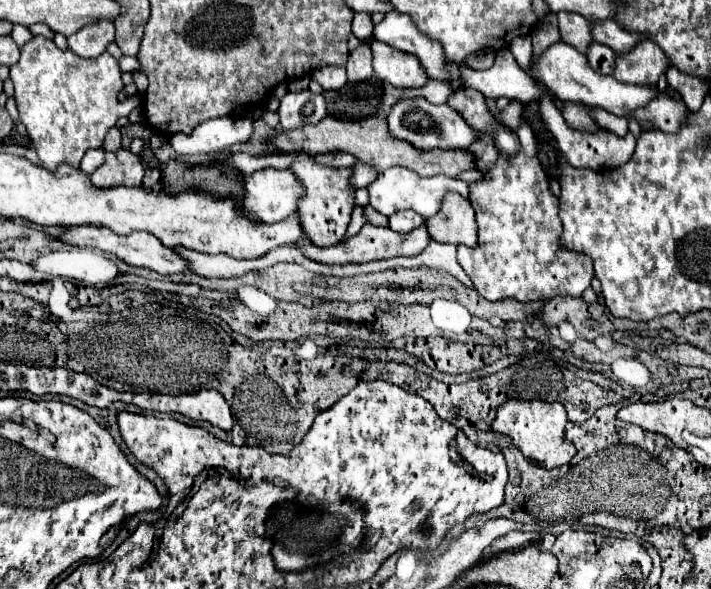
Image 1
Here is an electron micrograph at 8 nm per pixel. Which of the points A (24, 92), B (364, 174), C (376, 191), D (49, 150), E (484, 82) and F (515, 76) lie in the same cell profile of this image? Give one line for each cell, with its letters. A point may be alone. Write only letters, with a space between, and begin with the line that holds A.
A D
B
C
E F

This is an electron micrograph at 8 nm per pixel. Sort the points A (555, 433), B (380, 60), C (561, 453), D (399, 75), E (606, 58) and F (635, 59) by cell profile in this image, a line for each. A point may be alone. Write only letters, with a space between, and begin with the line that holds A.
A C
B D
E
F

